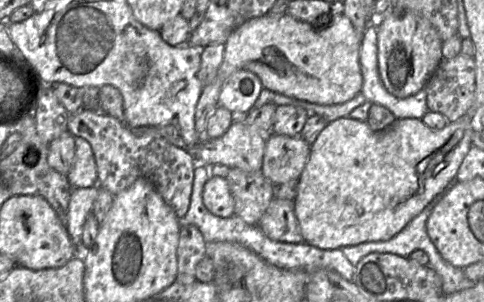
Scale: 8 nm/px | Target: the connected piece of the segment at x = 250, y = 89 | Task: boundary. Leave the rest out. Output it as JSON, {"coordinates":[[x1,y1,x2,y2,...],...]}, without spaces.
{"coordinates":[[237,70,223,84,219,106,232,112,248,114,257,100,263,85,259,77,248,70]]}

